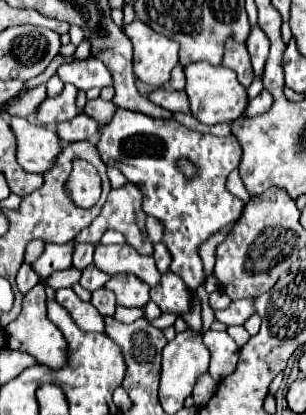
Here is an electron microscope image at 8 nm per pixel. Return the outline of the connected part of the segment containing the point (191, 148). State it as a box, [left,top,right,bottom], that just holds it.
[98,109,244,291]

